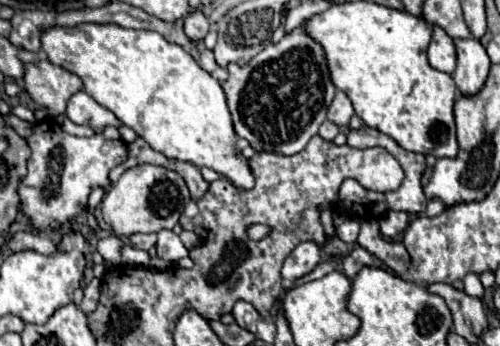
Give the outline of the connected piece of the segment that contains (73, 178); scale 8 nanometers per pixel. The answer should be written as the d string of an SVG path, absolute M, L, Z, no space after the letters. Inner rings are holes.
M52 118L36 122L32 136L26 142L32 156L18 194L22 200L22 212L38 230L58 228L66 220L78 216L86 208L90 192L98 186L110 186L108 172L128 158L128 148L122 140L106 140L102 132L90 138L72 136L66 134Z

